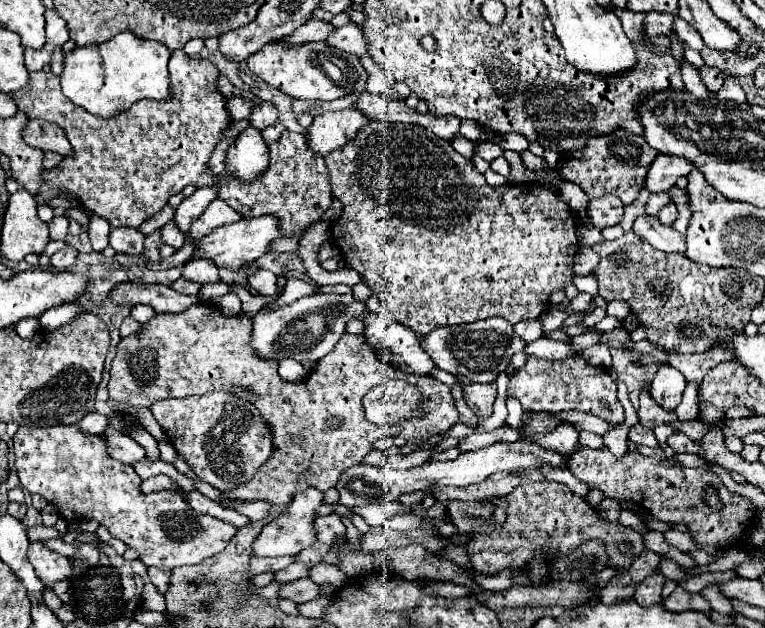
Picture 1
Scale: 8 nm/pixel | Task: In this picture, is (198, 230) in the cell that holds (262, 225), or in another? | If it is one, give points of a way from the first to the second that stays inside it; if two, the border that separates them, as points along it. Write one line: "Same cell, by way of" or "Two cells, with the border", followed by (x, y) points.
Two cells, with the border (198, 239), (207, 236), (207, 234), (213, 232), (215, 228), (221, 226), (229, 226), (229, 224), (234, 224), (235, 222), (241, 220), (242, 217)

